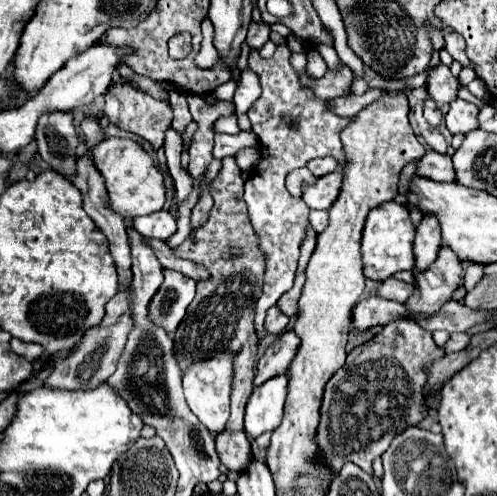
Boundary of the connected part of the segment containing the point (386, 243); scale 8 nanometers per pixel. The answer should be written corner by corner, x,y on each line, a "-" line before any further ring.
387,201
369,211
363,227
361,239
361,259
363,259
363,273
367,279
385,281
393,273
403,269
413,269
413,237
415,229
409,219
409,209
395,201

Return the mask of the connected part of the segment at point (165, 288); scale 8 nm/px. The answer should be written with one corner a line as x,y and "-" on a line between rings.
163,269
163,283
149,301
149,321
173,335
195,297
195,281
183,273

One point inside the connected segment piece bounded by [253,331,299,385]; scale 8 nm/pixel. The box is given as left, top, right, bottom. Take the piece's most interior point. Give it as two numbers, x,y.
275,361

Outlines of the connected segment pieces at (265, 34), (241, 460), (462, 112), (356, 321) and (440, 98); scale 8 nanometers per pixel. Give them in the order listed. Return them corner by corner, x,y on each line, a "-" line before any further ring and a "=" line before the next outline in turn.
251,23
247,33
247,45
249,49
261,49
269,41
269,25
265,23
=
225,431
217,433
217,453
221,457
221,463
235,473
245,473
245,469
253,461
251,443
247,441
243,431
233,433
233,437
229,437
229,433
=
453,99
449,103
449,111
445,115
445,123
447,129
455,135
455,133
469,133
473,129
477,129
477,105
463,101
463,99
=
367,297
367,299
361,299
353,309
353,327
359,331
365,331
375,325
387,325
389,321
401,315
407,315
405,305
383,297
=
439,63
437,67
429,69
427,91
429,91
429,97
435,99
439,105
447,105
453,97
457,97
457,89
459,89
457,79
453,77
447,65

